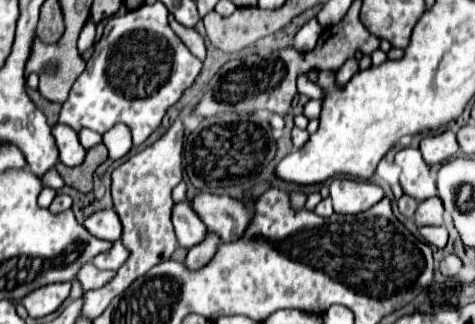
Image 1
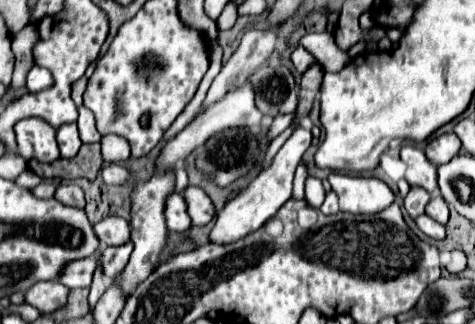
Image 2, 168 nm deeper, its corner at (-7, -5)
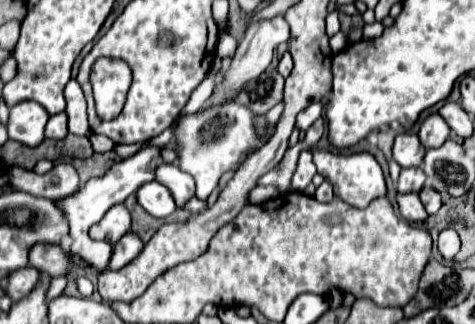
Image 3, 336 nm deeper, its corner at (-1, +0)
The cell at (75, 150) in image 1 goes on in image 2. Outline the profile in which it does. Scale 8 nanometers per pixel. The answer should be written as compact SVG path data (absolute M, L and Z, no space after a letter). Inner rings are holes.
M74 122L70 124L62 124L56 132L56 140L60 146L60 156L62 158L74 158L82 146L80 136L78 136L78 128Z

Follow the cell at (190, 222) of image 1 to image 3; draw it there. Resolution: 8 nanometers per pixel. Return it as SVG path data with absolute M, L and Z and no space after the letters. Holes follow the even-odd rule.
M144 183L138 189L136 199L152 217L168 217L176 211L176 203L170 191L160 183Z

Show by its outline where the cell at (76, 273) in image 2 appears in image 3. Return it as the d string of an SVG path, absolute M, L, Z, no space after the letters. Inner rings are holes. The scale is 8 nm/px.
M36 243L30 249L30 267L42 273L48 273L52 277L62 277L62 275L68 275L72 265L70 265L68 253L60 245Z

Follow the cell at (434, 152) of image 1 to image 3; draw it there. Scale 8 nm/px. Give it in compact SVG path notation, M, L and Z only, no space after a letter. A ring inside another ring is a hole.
M432 113L428 115L422 125L420 125L420 131L418 131L418 137L422 141L422 145L426 149L432 149L432 147L440 147L450 135L450 127L446 125L446 121L438 115L438 113Z

